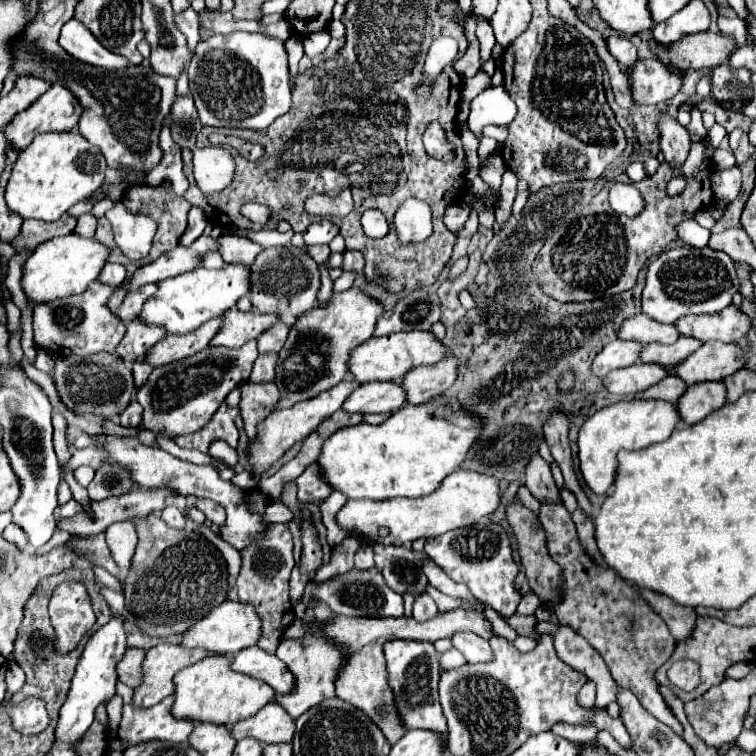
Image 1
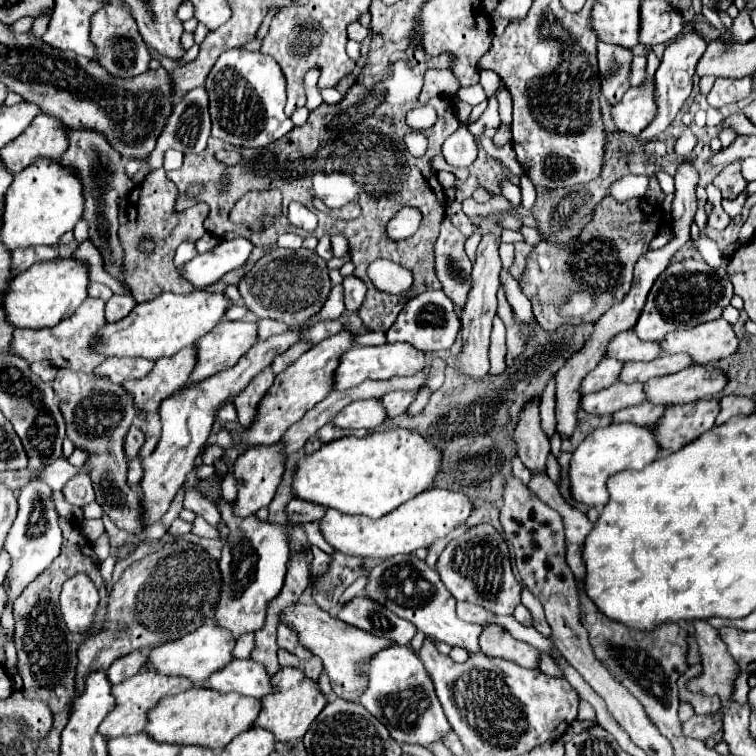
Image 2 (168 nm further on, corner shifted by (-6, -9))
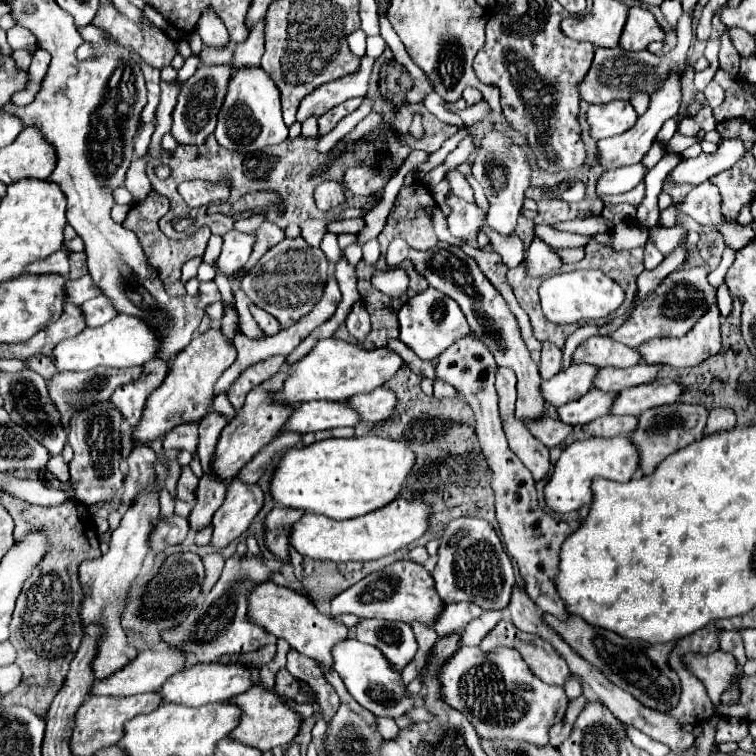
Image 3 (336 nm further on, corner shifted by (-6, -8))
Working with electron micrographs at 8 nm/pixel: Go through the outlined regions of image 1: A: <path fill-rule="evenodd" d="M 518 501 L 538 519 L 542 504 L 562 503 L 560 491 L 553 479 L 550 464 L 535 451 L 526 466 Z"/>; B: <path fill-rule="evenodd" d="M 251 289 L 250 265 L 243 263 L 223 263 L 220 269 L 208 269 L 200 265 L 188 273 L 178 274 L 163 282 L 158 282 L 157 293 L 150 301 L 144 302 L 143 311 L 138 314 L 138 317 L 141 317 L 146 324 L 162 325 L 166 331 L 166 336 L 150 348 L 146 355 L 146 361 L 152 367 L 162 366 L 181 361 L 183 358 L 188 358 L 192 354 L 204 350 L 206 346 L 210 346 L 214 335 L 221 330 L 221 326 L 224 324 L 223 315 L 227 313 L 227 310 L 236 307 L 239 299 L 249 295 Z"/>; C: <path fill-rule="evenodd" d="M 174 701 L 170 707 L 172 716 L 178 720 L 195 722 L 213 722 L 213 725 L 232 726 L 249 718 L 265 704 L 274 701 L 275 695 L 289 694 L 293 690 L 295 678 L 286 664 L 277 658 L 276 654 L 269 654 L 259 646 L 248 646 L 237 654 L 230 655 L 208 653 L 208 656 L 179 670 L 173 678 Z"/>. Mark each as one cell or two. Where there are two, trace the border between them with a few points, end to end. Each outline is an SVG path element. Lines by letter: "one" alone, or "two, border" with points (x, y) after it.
A: two, border (523, 481), (528, 491), (541, 504)
B: two, border (222, 315), (208, 319), (195, 329), (185, 333), (166, 333)
C: two, border (232, 657), (229, 663), (231, 668), (236, 672), (264, 681), (276, 694)

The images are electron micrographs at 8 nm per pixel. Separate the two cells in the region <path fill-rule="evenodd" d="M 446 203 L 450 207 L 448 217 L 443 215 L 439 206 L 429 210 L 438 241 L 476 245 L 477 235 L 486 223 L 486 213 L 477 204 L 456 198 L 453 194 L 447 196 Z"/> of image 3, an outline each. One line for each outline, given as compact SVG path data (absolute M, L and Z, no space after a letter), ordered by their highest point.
M449 194L446 199L450 214L446 217L448 230L461 243L476 245L477 235L486 223L486 213L477 204Z
M440 207L430 209L429 213L432 214L432 222L434 227L434 232L438 241L446 242L446 244L458 245L461 241L454 238L448 230L448 222L443 215Z

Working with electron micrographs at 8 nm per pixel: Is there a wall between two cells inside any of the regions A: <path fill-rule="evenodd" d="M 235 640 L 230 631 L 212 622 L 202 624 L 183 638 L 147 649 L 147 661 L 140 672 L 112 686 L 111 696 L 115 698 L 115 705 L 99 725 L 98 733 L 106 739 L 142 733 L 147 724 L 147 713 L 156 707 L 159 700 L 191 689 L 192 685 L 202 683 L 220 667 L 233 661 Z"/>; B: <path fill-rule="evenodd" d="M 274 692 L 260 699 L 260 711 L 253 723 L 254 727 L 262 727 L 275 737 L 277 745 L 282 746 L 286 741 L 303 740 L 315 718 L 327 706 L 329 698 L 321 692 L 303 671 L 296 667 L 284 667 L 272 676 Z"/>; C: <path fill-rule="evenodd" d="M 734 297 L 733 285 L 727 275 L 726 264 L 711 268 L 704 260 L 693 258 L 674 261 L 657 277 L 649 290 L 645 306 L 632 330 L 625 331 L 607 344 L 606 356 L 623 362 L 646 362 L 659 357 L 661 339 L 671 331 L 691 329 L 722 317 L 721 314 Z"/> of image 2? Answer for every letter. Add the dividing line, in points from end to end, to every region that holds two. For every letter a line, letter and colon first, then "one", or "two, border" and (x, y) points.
A: two, border (140, 672), (151, 669), (160, 674), (179, 675), (187, 678), (193, 684)
B: one
C: two, border (632, 330), (640, 339), (657, 342)

